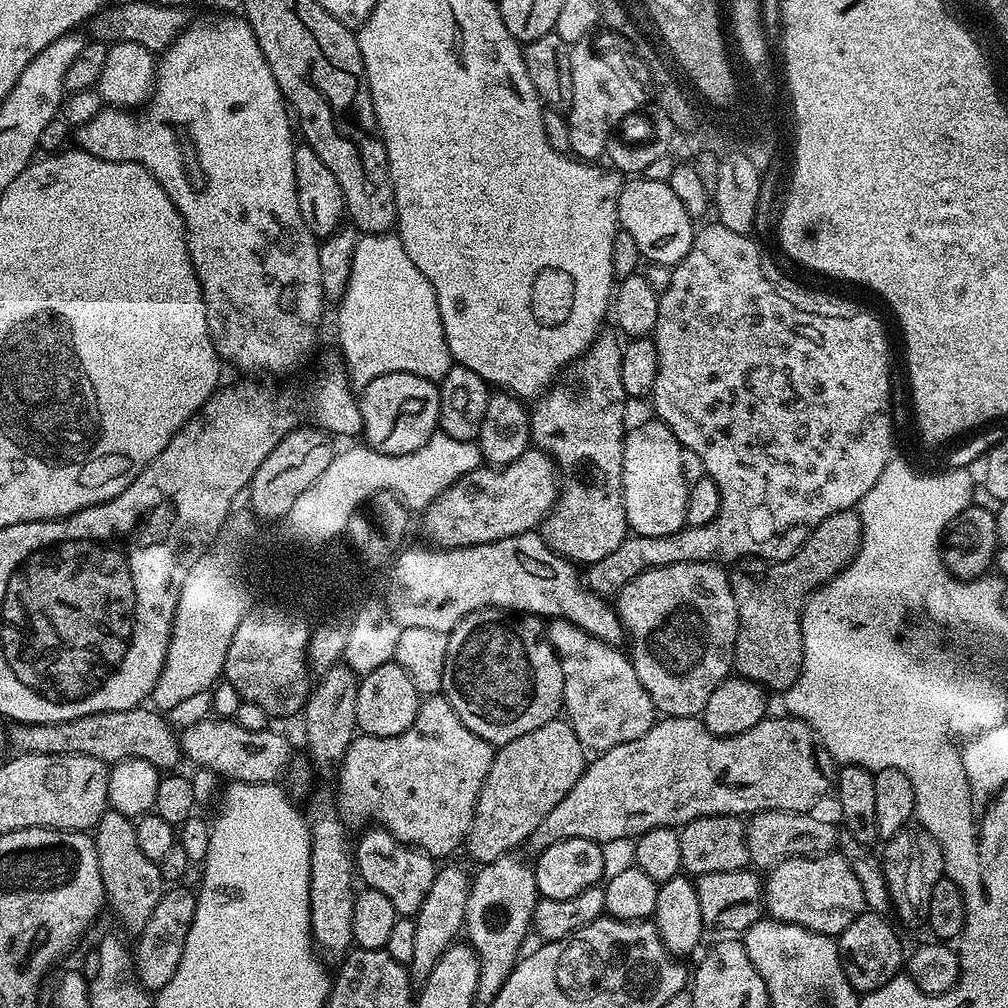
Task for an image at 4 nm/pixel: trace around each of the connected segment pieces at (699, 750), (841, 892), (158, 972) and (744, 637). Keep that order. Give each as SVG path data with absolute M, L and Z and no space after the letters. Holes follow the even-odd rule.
M783 714L784 716L769 715L762 722L758 722L758 726L750 726L750 730L746 730L742 734L734 734L733 736L715 736L710 734L710 730L706 730L703 719L695 716L664 716L657 719L650 730L646 730L646 734L642 738L634 738L634 742L622 742L622 746L614 746L610 750L599 753L595 757L596 761L589 763L584 769L584 773L578 778L578 782L574 782L574 786L570 790L570 794L566 794L566 798L562 798L562 802L558 802L558 806L554 806L554 810L550 810L550 814L546 814L546 818L542 818L542 822L538 822L538 826L533 830L530 837L530 845L532 844L533 853L539 854L546 851L550 846L554 846L554 842L562 842L566 838L586 838L601 846L609 846L615 840L624 840L641 836L642 833L650 831L652 828L674 828L679 829L681 826L690 823L691 820L697 820L703 816L738 816L747 817L749 814L757 812L773 812L774 810L782 810L783 812L807 812L811 813L812 808L824 795L830 792L830 772L828 776L828 764L830 765L829 753L820 747L820 741L816 739L812 728L800 720L799 715Z
M839 852L817 857L792 856L776 864L767 876L763 883L767 915L784 924L801 925L834 938L865 911L862 886Z
M174 886L167 889L164 896L154 906L150 919L146 926L137 935L138 944L134 946L134 967L137 981L141 987L150 992L160 991L162 986L170 982L174 972L181 962L182 949L185 946L186 934L189 933L190 922L193 921L196 909L195 891ZM174 888L174 889L172 889Z
M849 510L830 514L790 558L773 561L745 558L731 565L728 581L738 606L740 623L734 657L734 668L739 675L777 694L795 682L804 657L800 619L808 597L846 567L859 549L860 514Z

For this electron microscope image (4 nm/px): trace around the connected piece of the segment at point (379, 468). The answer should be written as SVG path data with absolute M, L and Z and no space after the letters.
M443 434L431 436L426 442L426 446L418 446L410 454L382 454L375 452L367 446L360 448L348 448L345 452L337 451L333 455L330 466L326 466L326 471L318 477L318 482L314 482L316 492L303 492L298 494L294 502L296 512L292 512L292 520L296 520L296 532L300 536L308 536L308 540L324 540L324 536L329 536L332 541L336 540L332 532L340 536L347 529L349 520L361 511L360 504L367 505L374 494L379 492L393 492L410 510L423 510L438 498L458 478L470 474L470 470L481 467L479 443L470 440L459 440L450 438Z

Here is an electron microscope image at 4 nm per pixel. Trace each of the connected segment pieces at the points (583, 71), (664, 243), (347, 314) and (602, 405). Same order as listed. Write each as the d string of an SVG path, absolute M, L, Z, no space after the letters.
M571 45L570 78L574 82L572 105L568 108L566 117L570 130L570 152L573 157L585 162L599 161L599 156L609 151L612 131L627 118L635 113L638 102L618 102L614 98L614 80L610 68L602 68L596 64L598 60L591 52L584 52L582 45Z
M667 179L632 180L623 185L618 198L618 218L620 228L634 238L641 257L654 264L674 266L692 245L694 218L686 214L686 206L678 199L678 194L668 185Z
M364 234L357 239L350 282L338 307L336 336L344 355L342 367L353 385L360 386L366 378L395 372L439 378L451 370L454 361L446 346L434 286L410 262L410 254L406 254L399 235Z
M607 334L597 336L588 351L572 361L530 408L532 444L543 450L558 469L556 505L542 525L544 542L559 556L564 556L577 566L587 566L598 562L598 558L606 558L606 554L618 550L630 534L622 498L622 454L626 435L623 353L621 341Z

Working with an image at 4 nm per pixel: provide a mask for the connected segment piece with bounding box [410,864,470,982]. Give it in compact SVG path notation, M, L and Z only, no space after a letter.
M448 864L445 868L443 865L437 871L434 882L430 886L430 894L426 894L426 902L422 902L422 906L414 917L416 921L414 958L410 965L410 975L413 981L422 982L430 978L430 970L434 970L434 962L438 962L438 958L442 958L442 954L446 954L446 950L452 947L454 941L461 935L469 883L469 873L464 873L456 864Z

